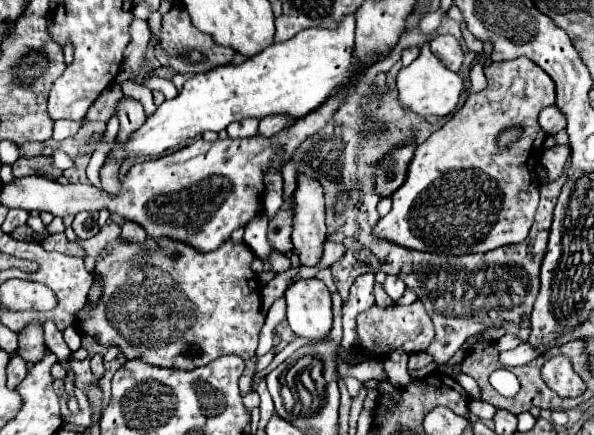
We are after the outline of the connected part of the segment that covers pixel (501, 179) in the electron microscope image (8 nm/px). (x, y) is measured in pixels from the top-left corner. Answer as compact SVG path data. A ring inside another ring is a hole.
M528 58L492 62L484 68L484 74L488 80L486 90L470 94L468 102L452 120L436 130L424 144L416 146L404 184L392 194L394 206L390 214L380 218L374 228L376 238L410 250L460 256L522 242L528 236L538 208L538 178L534 166L538 164L538 156L542 156L542 144L546 140L546 132L538 124L538 114L556 102L556 86L552 78ZM508 126L524 126L526 132L520 142L502 150L496 146L496 134Z

